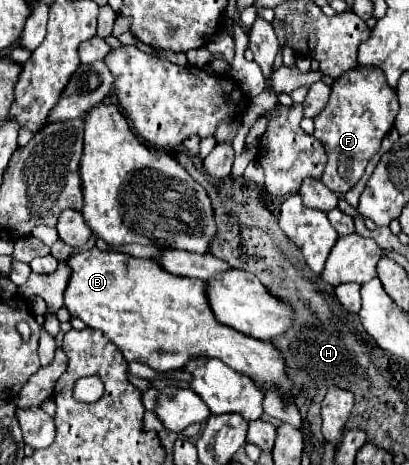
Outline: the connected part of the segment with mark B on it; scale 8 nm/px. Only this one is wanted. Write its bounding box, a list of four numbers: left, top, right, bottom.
[64,248,302,404]

